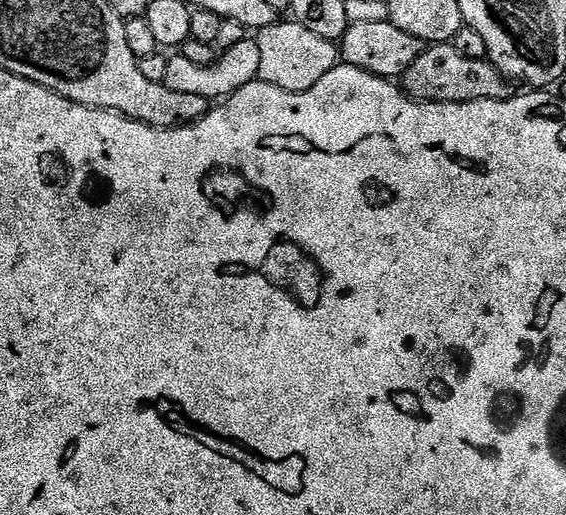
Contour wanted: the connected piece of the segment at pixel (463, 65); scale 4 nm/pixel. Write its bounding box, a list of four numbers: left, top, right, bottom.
[400,42,512,102]

